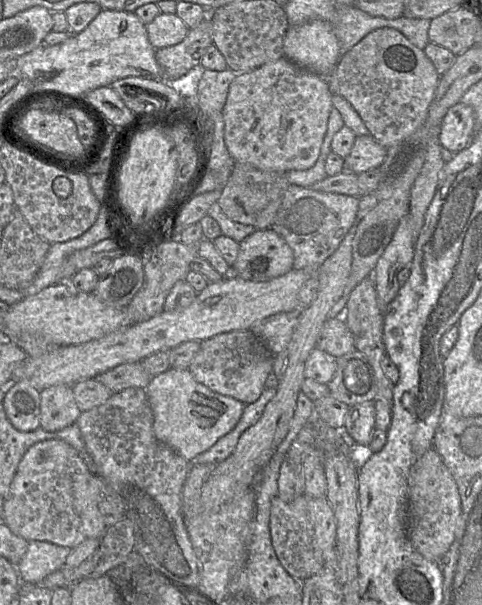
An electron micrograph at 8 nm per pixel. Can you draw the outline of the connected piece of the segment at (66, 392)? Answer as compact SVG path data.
M56 385L40 392L40 427L57 432L74 424L81 411L73 395L72 386Z

